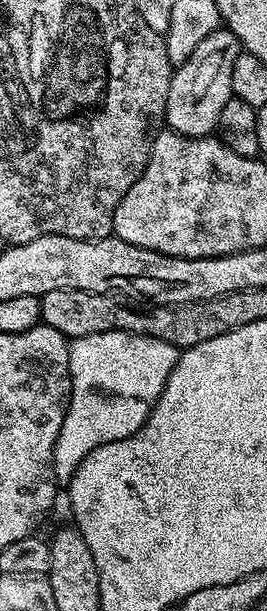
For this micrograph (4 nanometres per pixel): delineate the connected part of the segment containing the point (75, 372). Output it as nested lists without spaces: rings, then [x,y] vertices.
[[[130,331],[95,333],[70,342],[69,376],[73,388],[63,429],[59,429],[59,437],[53,446],[53,472],[58,484],[67,485],[71,481],[75,469],[79,469],[87,453],[99,449],[99,445],[107,445],[111,441],[123,441],[144,425],[167,385],[167,377],[171,377],[171,369],[175,369],[178,354],[179,348],[167,341],[136,335]]]

